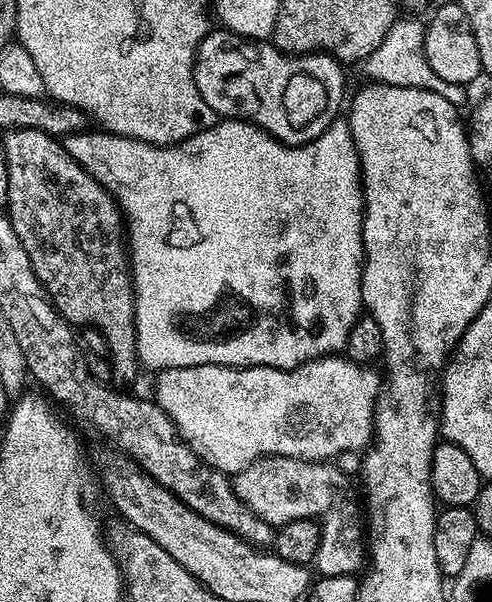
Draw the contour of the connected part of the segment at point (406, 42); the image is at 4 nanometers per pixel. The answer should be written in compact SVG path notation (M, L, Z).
M404 18L393 23L391 30L387 30L381 45L363 62L363 68L369 75L368 79L378 84L390 84L400 88L426 88L428 92L435 92L441 97L446 97L447 102L458 106L464 105L468 91L460 84L445 82L428 65L424 54L425 27L422 21L404 20Z

